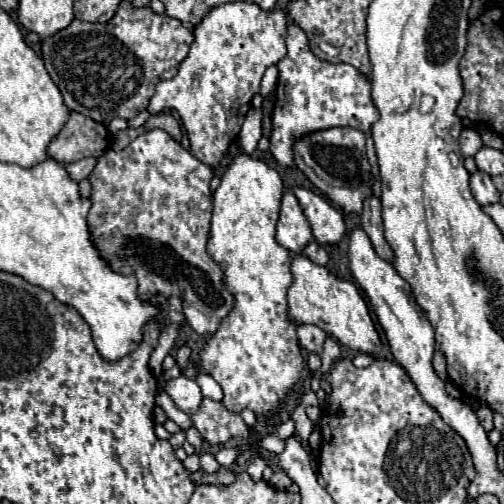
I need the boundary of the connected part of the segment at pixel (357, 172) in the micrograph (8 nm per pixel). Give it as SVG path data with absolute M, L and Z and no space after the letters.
M327 128L303 134L293 142L295 166L345 212L361 212L363 200L373 192L373 176L365 156L365 134L357 128Z

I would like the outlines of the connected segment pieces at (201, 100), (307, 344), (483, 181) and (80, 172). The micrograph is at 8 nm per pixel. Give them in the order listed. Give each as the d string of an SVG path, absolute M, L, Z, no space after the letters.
M231 2L213 8L195 28L193 36L195 42L191 44L191 50L187 58L181 62L179 72L171 80L161 80L155 88L155 94L149 104L151 114L159 114L165 108L177 110L181 116L181 122L189 134L191 140L191 154L201 160L203 164L215 168L227 146L239 136L241 124L245 120L245 114L251 106L251 98L259 94L259 84L265 74L265 70L273 64L277 64L285 56L285 38L283 34L287 32L287 16L283 10L269 10L263 12L257 4L249 2Z
M301 324L301 326L297 328L297 334L299 334L299 344L301 344L307 352L317 352L317 354L321 354L323 340L325 340L327 334L325 334L319 326Z
M475 172L475 174L471 174L471 192L473 192L475 200L477 200L481 206L499 202L499 190L497 190L495 184L491 182L491 176L485 174L485 172Z
M89 156L89 158L83 158L83 160L71 162L71 164L67 166L67 172L69 172L69 176L71 176L75 182L79 182L79 180L87 178L87 176L93 172L93 166L95 166L95 164L97 164L97 158Z

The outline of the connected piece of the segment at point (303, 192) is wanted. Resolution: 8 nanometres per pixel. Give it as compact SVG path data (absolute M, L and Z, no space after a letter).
M293 188L293 194L297 196L309 224L313 230L313 236L321 244L335 244L345 234L345 222L339 210L335 210L323 196L315 194L307 188Z

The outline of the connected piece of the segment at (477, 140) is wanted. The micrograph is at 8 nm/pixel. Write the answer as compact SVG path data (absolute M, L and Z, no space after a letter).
M463 128L461 138L459 138L459 146L461 146L463 156L475 156L475 152L483 146L483 142L481 142L481 136L475 130Z

